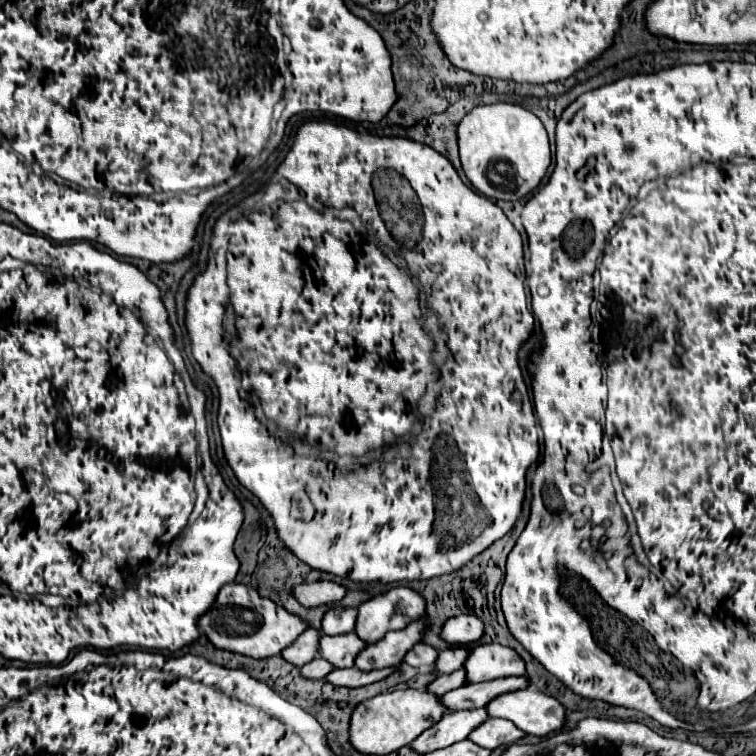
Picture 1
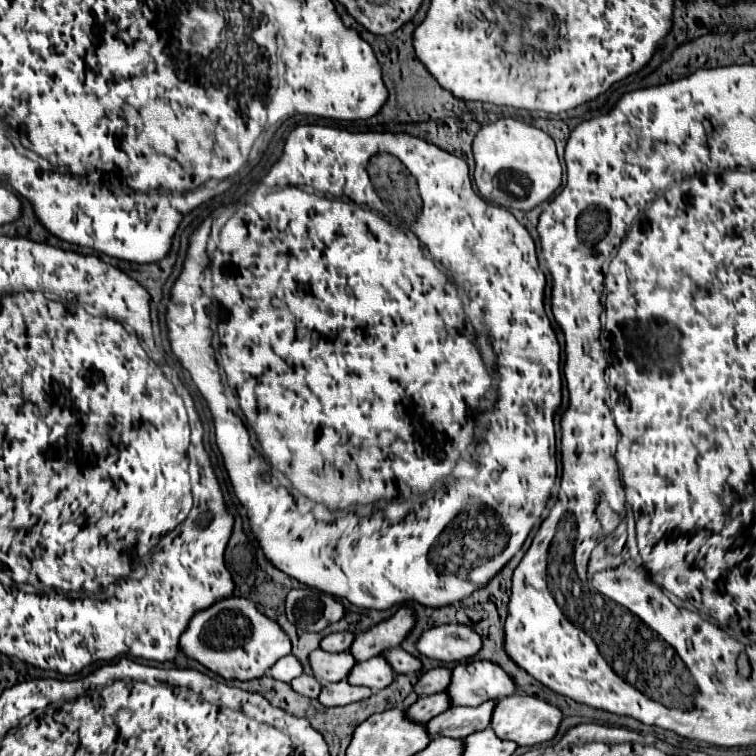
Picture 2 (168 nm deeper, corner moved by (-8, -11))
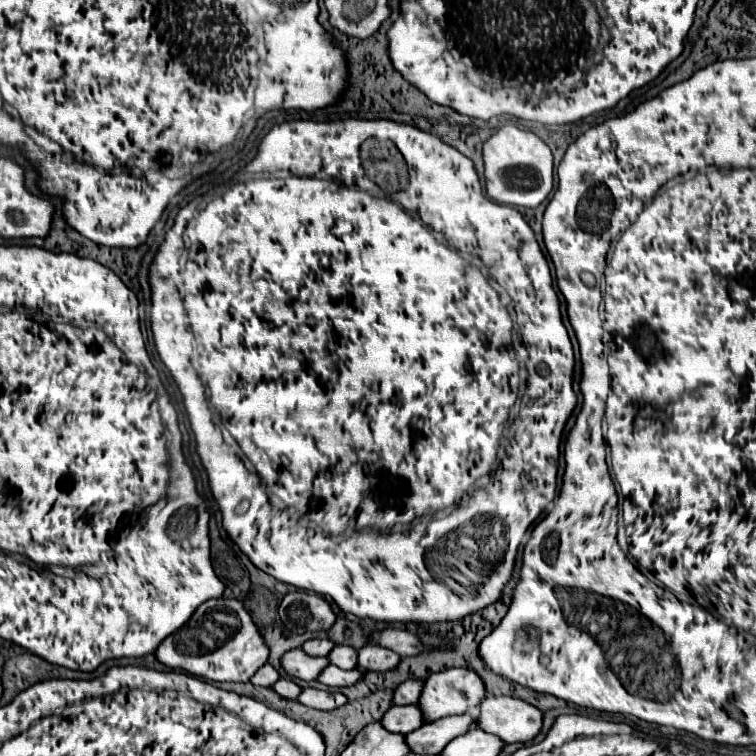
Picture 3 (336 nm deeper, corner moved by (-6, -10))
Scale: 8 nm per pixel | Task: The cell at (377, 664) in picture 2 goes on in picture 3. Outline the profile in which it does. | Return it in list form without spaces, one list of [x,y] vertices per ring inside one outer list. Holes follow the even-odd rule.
[[[327,666],[327,670],[323,670],[323,674],[319,676],[319,682],[333,686],[333,688],[345,688],[345,686],[353,686],[357,682],[363,680],[363,676],[367,674],[367,670],[363,668],[353,668],[353,670],[343,670],[337,666]]]

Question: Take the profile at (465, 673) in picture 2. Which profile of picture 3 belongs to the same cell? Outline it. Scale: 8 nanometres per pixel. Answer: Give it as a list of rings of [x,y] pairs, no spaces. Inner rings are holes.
[[[451,668],[427,678],[419,702],[423,702],[427,722],[433,722],[453,714],[475,712],[485,696],[485,682],[475,670]]]

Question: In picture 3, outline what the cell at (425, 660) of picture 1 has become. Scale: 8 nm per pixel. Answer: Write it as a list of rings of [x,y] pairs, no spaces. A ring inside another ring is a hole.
[[[367,644],[359,650],[359,664],[365,670],[379,670],[379,672],[389,672],[397,668],[401,662],[401,656],[395,654],[393,650],[387,650],[379,644]]]

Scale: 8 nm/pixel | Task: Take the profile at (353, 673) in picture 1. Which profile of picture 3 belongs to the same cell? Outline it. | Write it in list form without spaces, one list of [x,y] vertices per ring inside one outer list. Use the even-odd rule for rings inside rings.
[[[305,688],[297,700],[305,706],[319,708],[319,710],[333,710],[333,708],[339,708],[349,702],[349,698],[337,690],[327,692],[327,690],[319,690],[319,688]]]

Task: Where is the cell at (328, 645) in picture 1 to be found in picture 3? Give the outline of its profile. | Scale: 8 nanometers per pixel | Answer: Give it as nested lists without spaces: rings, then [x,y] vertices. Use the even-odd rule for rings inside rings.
[[[295,648],[281,658],[281,664],[287,670],[287,674],[291,674],[293,678],[301,678],[301,680],[311,682],[311,680],[319,678],[319,674],[327,668],[329,660],[309,656],[303,648]]]

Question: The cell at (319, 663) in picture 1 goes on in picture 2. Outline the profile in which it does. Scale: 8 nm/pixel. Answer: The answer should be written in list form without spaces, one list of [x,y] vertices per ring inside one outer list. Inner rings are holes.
[[[301,675],[301,677],[297,677],[297,679],[293,679],[291,683],[291,689],[293,691],[297,691],[299,695],[303,695],[303,697],[317,697],[319,695],[319,691],[321,691],[321,681],[317,679],[317,677],[309,677],[309,675]]]

